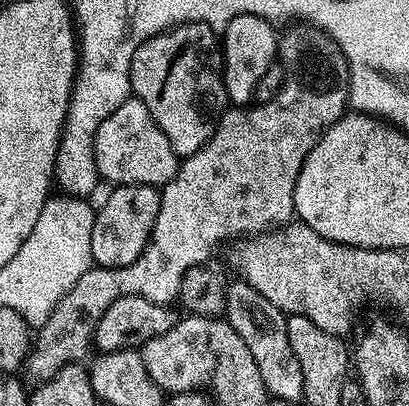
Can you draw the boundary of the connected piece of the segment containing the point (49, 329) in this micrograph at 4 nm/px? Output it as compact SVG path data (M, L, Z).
M291 25L287 32L278 36L278 62L283 68L283 83L279 86L279 91L275 94L274 99L270 99L267 103L259 103L258 105L247 105L242 109L228 109L224 111L223 116L219 118L219 124L215 126L213 137L209 137L209 141L205 145L201 145L201 149L197 149L197 153L186 156L179 164L179 171L172 177L170 181L162 184L161 194L159 197L159 212L157 213L157 221L151 230L151 241L145 245L145 249L141 253L141 257L137 257L137 261L133 261L124 267L96 267L92 265L89 270L81 277L81 281L77 281L77 285L73 285L73 289L69 289L69 293L65 293L65 297L61 297L61 301L57 301L57 309L53 309L53 313L49 313L49 321L45 321L34 332L33 342L28 350L25 360L25 372L32 379L32 384L38 385L49 381L49 377L53 377L61 369L65 369L65 365L70 363L78 363L86 360L87 346L92 346L95 338L95 326L101 317L101 313L105 309L109 309L109 305L113 305L113 301L117 301L117 297L129 297L136 295L137 297L145 297L154 303L174 304L179 297L179 286L185 277L185 273L189 273L191 267L196 267L202 263L208 262L212 258L211 255L218 249L222 243L230 244L232 241L238 241L244 237L252 235L261 235L265 231L272 230L276 227L283 226L284 223L292 222L295 215L295 186L297 185L297 177L303 168L305 157L313 149L313 145L317 145L317 141L321 138L324 131L328 131L336 121L348 110L349 107L349 84L347 81L347 58L341 53L341 49L331 40L329 35L319 30L314 25Z

